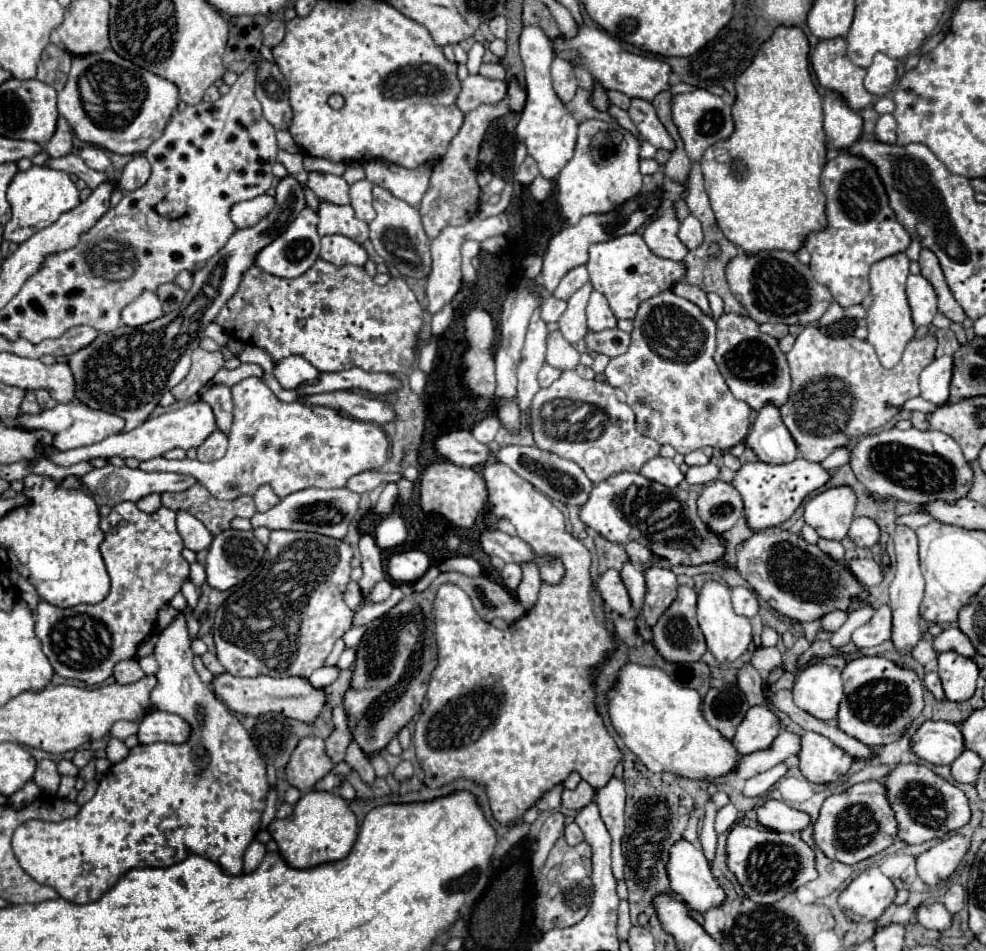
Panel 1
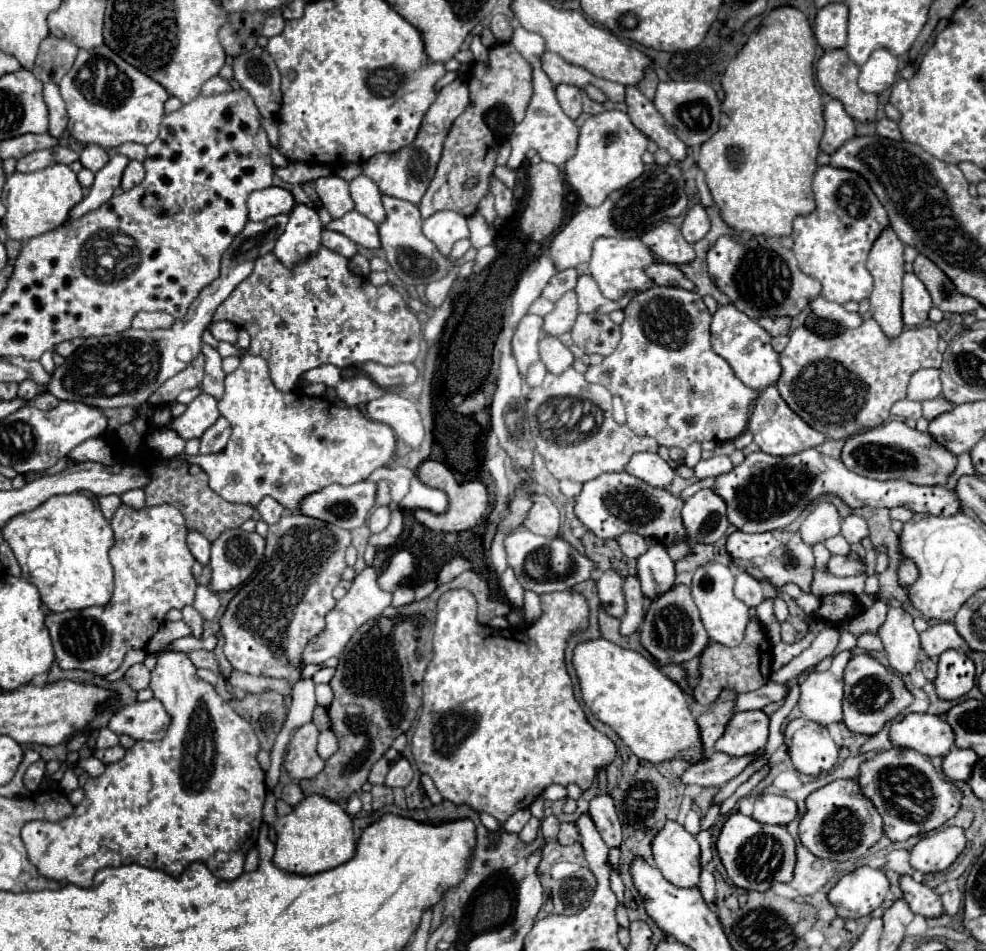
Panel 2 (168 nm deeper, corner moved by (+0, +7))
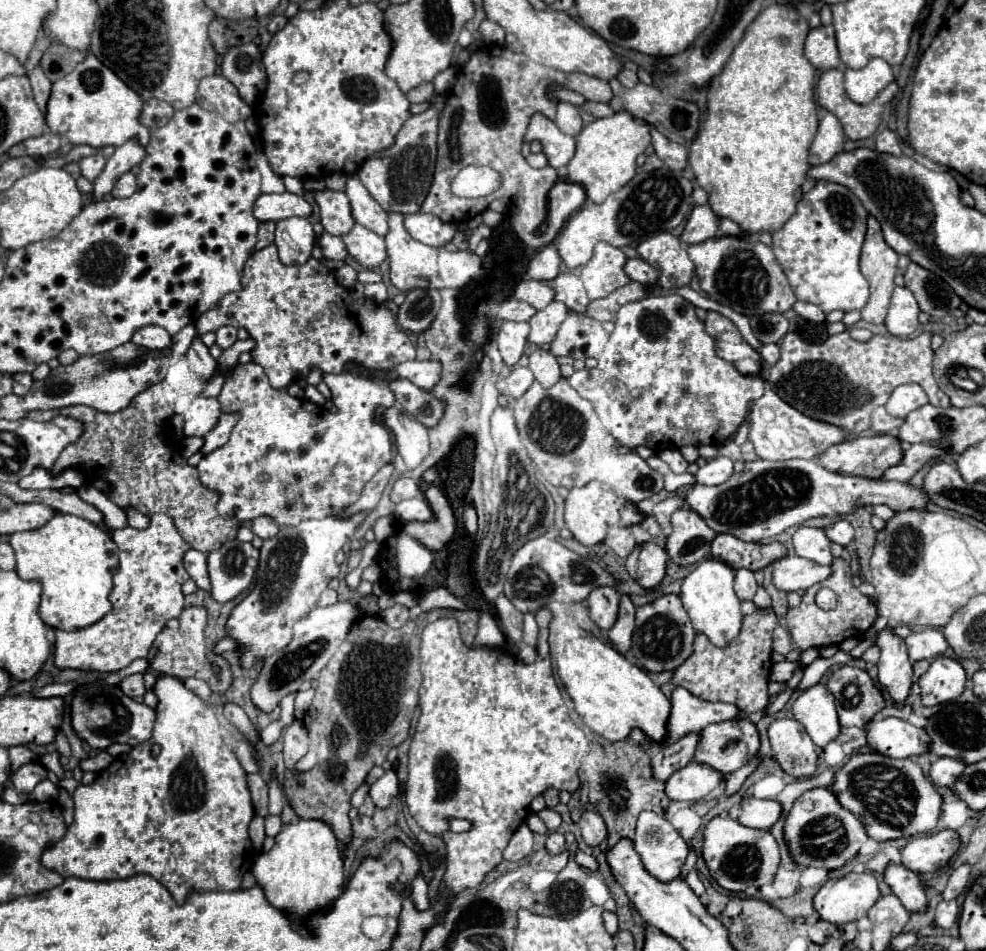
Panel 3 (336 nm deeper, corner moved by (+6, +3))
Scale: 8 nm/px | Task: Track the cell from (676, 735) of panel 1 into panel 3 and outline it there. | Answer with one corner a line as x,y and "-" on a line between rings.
568,624
558,632
556,664
558,676
568,690
578,716
592,732
610,742
620,742
626,740
634,728
640,728
652,744
666,746
672,704
660,686
650,680
646,670
630,664
618,650
576,624

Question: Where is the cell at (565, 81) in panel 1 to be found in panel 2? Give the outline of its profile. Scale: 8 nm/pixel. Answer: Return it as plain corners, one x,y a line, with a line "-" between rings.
560,84
560,86
556,86
556,96
558,96
558,102
560,102
564,114
568,114
568,118
576,120
582,114
580,88
568,86
568,84

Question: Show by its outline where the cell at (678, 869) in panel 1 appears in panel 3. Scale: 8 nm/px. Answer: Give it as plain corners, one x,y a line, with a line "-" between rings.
642,812
640,814
638,826
636,826
634,848
640,854
640,858
644,862
644,868
654,878
658,878
660,882
672,882
672,880
682,876
682,866
684,866
688,850
690,850
686,840
674,830
674,826
662,814
654,814
654,812

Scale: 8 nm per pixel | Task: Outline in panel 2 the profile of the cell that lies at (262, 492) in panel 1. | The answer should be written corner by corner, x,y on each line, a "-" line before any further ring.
266,496
260,504
258,504
258,512
262,516
262,520
266,524
276,524
280,520
280,516
284,514
284,508
270,496

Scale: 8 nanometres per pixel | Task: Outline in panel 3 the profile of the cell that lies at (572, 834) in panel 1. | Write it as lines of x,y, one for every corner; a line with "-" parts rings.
552,832
552,834
548,834
546,850
548,850
550,854
560,854
560,852
564,852
564,850
566,850
564,834
560,834
560,832

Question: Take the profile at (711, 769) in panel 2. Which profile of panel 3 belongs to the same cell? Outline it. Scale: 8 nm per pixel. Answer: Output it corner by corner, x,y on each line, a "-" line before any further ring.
690,762
666,780
666,794
670,800
696,802
702,800
708,792
712,792
722,780
724,774
714,770
712,766

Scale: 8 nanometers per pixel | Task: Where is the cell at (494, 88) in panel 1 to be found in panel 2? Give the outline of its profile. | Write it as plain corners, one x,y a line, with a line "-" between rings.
456,78
452,84
444,86
438,92
436,102
430,106
430,110
426,112
422,126
416,134
416,140
410,146
404,146
392,154
376,154
372,156
364,166
366,166
366,176
372,178
376,182
376,186
380,188
382,194
386,196
394,196
412,204
418,204
426,192
426,188
430,186
440,154
442,154
442,142
448,134
448,130
454,120
464,112
470,101
468,88
464,84
464,80

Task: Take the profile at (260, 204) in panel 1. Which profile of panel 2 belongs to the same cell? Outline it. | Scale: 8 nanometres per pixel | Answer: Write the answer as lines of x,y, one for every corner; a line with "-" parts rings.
270,186
264,190
252,192
248,196
250,220
264,220
278,214
290,214
294,206
296,206
296,200
292,192
278,186

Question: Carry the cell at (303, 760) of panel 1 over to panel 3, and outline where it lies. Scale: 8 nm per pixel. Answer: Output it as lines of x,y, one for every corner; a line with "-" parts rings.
294,720
284,732
284,764
288,772
294,772
296,762
308,752
308,732
300,720

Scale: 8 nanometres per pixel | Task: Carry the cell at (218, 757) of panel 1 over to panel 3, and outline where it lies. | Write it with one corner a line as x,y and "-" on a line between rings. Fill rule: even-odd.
168,674
160,676
156,680
152,692
156,694
158,704
156,704
156,724
154,724
150,742
138,744
128,754
114,758
114,762
106,770
102,770
92,784
84,784
84,786
80,784
76,788
76,792
72,796
74,804
76,804
74,822
68,826
64,838
46,846
46,850
42,852
42,858
40,858
42,866
52,872
58,872
62,878
76,876
76,878
88,878
88,880
114,880
114,878
128,878
134,874
150,874
158,882
162,882
162,886
168,888
168,892
174,896
174,900
178,904
182,904
186,900
190,890
238,890
240,882
242,882
242,874
252,866
252,860
256,854
254,854
254,848
252,848
252,842
248,836
248,826
250,826
250,820
254,818
254,806
252,806
248,784
246,784
246,772
232,750
232,742
238,740
232,738
232,730
230,730
232,724
223,715
224,706
220,708
214,704
212,694
210,694
210,700
204,702
192,690
188,690
184,686
184,682
176,676
168,676
-
152,744
160,746
158,756
152,756
152,752
150,752

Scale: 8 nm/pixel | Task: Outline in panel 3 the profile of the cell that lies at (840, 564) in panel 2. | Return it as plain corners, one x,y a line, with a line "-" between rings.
800,556
782,558
782,560
774,562
772,568
774,568
776,588
784,590
784,592
808,590
810,586
832,576
830,566
822,566
822,564
810,562
810,560
800,558

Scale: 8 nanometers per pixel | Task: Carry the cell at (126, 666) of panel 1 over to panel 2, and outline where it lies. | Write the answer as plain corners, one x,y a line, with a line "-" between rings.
134,664
134,666
126,672
124,680
126,680
134,690
144,690
144,688
148,688
148,684
150,684
150,670
148,670
144,664

